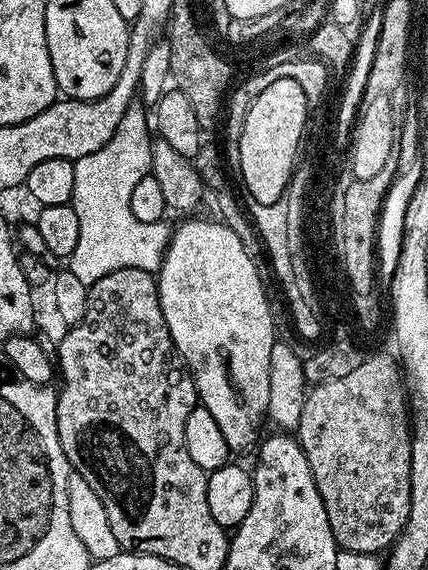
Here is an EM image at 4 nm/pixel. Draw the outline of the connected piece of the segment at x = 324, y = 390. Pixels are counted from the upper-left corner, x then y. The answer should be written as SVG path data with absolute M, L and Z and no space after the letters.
M378 352L375 356L363 355L358 361L356 370L351 370L340 378L323 380L313 385L306 393L304 410L300 410L296 439L308 458L308 466L314 475L316 490L320 490L324 510L328 510L328 526L332 526L332 538L338 543L339 549L343 552L359 552L360 554L385 553L402 533L406 519L410 517L410 503L412 502L412 416L408 411L408 392L404 387L404 372L399 361L395 357L393 360L386 352Z

